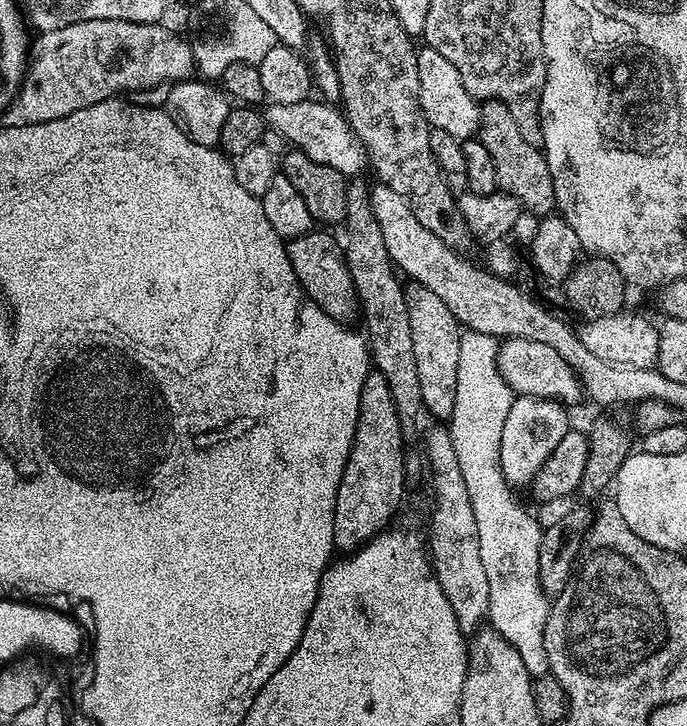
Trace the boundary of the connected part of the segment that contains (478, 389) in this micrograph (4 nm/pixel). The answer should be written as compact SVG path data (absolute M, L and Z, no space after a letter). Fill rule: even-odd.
M468 330L461 338L461 350L458 361L457 400L454 415L452 441L458 454L462 476L466 478L466 488L470 490L470 506L474 506L474 520L478 522L478 550L482 554L482 566L486 570L486 579L490 581L490 606L488 620L491 627L507 638L522 654L529 670L536 668L536 660L543 661L544 627L547 624L550 597L542 590L538 574L538 554L542 524L539 524L528 512L523 512L511 496L510 485L500 465L500 447L502 446L502 426L506 426L506 416L514 399L512 387L504 381L498 364L500 344L497 337L490 334L478 334Z

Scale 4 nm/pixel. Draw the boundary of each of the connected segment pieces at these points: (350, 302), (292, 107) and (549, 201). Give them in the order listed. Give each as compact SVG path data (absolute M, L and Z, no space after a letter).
M313 230L293 236L287 241L288 257L292 263L294 274L298 282L304 287L304 293L315 302L326 314L335 320L348 322L352 315L358 312L358 297L352 275L348 269L345 253L336 245L336 240L331 236L331 231Z
M309 98L288 105L278 102L269 103L262 112L265 125L284 134L291 145L298 147L314 162L331 166L346 178L357 177L354 175L362 173L365 168L367 170L370 164L367 145L364 145L349 126L343 111L325 101L314 100Z
M485 100L480 104L478 138L482 146L490 150L490 158L494 158L494 166L498 166L500 188L509 192L520 204L521 209L537 214L548 214L556 208L554 178L550 178L550 166L543 151L530 146L530 142L522 138L522 130L518 130L518 122L514 122L514 114L510 114L510 110L506 110L502 102Z

